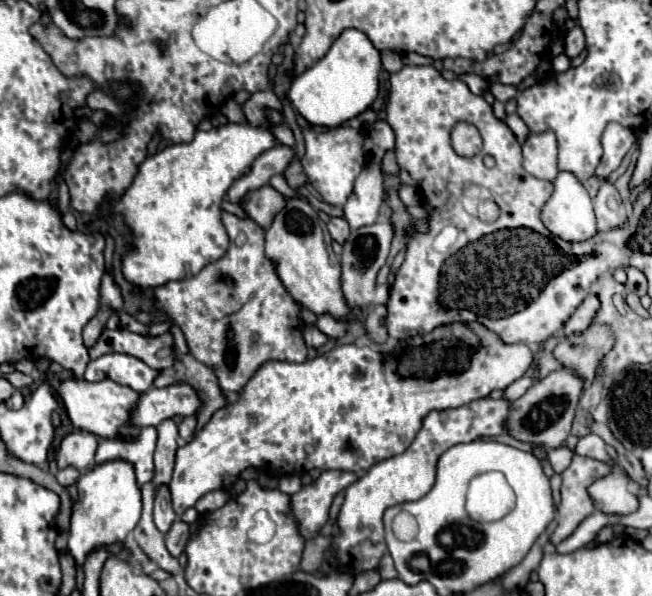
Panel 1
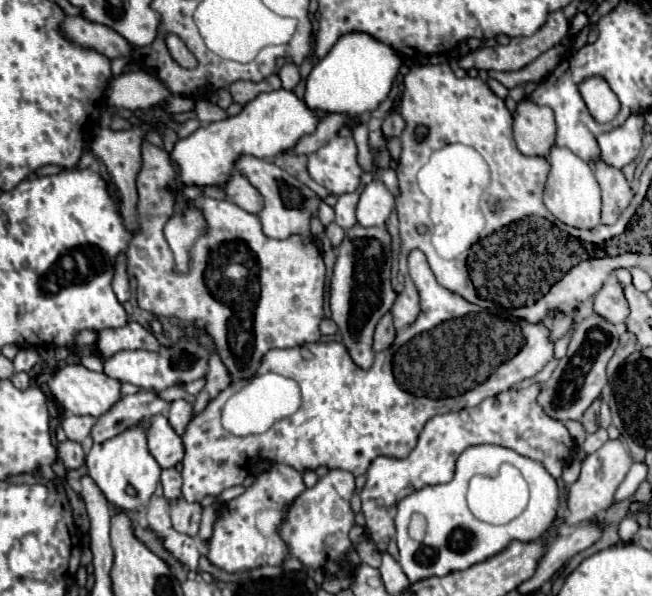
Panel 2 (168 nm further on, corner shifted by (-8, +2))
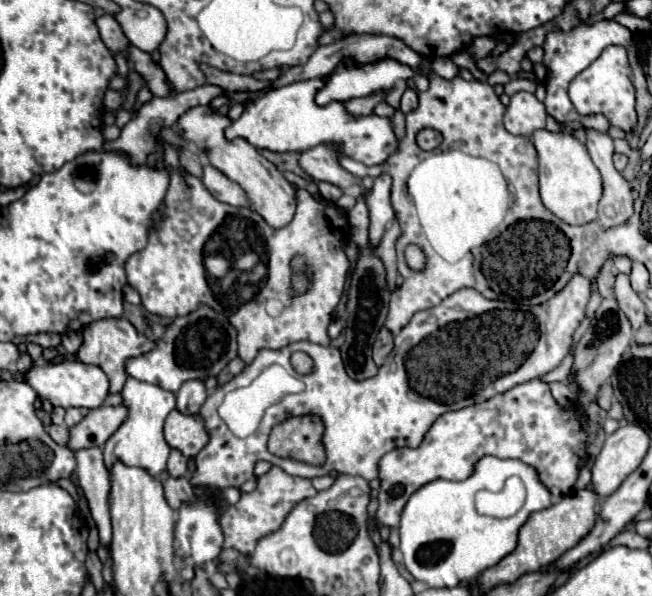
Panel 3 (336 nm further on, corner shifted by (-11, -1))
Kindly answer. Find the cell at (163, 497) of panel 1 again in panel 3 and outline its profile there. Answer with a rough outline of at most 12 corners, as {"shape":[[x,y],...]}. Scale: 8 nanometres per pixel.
{"shape":[[172,449],[168,471],[182,477],[188,471],[188,459]]}

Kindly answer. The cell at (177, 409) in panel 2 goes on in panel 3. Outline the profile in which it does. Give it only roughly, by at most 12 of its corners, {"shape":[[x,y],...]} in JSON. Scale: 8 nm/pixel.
{"shape":[[192,379],[178,391],[176,407],[198,413],[206,399],[204,381]]}

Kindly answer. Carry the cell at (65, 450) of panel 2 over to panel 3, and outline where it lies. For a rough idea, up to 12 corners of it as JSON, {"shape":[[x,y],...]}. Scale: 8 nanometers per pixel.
{"shape":[[46,425],[46,431],[56,443],[66,445],[66,425]]}

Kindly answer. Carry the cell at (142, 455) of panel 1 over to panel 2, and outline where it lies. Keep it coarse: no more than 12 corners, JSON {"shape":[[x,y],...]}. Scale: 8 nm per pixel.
{"shape":[[163,414],[149,422],[149,452],[161,470],[183,458],[181,438]]}

